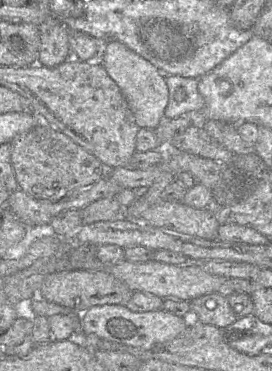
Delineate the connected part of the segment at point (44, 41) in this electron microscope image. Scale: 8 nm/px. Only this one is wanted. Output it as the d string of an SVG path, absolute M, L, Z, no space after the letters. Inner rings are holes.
M49 19L39 26L41 37L38 63L56 67L71 59L68 29L56 19Z

